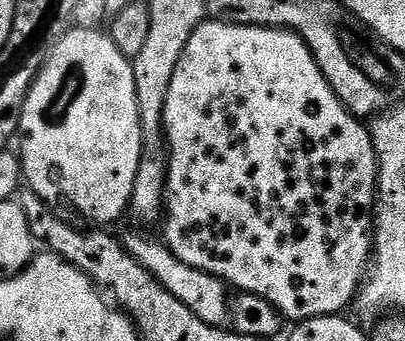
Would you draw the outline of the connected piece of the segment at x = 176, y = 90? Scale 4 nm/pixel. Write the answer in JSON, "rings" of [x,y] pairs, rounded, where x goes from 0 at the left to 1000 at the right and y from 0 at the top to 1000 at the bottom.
{"rings":[[[536,56],[501,62],[494,79],[484,79],[474,114],[464,114],[464,138],[454,138],[444,185],[435,185],[435,220],[425,220],[425,255],[415,255],[415,302],[405,302],[400,358],[410,364],[420,478],[420,513],[410,525],[405,716],[444,762],[464,771],[464,783],[533,806],[580,850],[630,859],[662,877],[662,889],[679,894],[699,933],[716,947],[758,941],[773,930],[822,930],[854,912],[862,894],[867,903],[919,777],[933,469],[911,375],[847,314],[842,290],[820,267],[810,232],[800,232],[770,150],[736,100],[711,85],[578,73],[568,62]]]}

